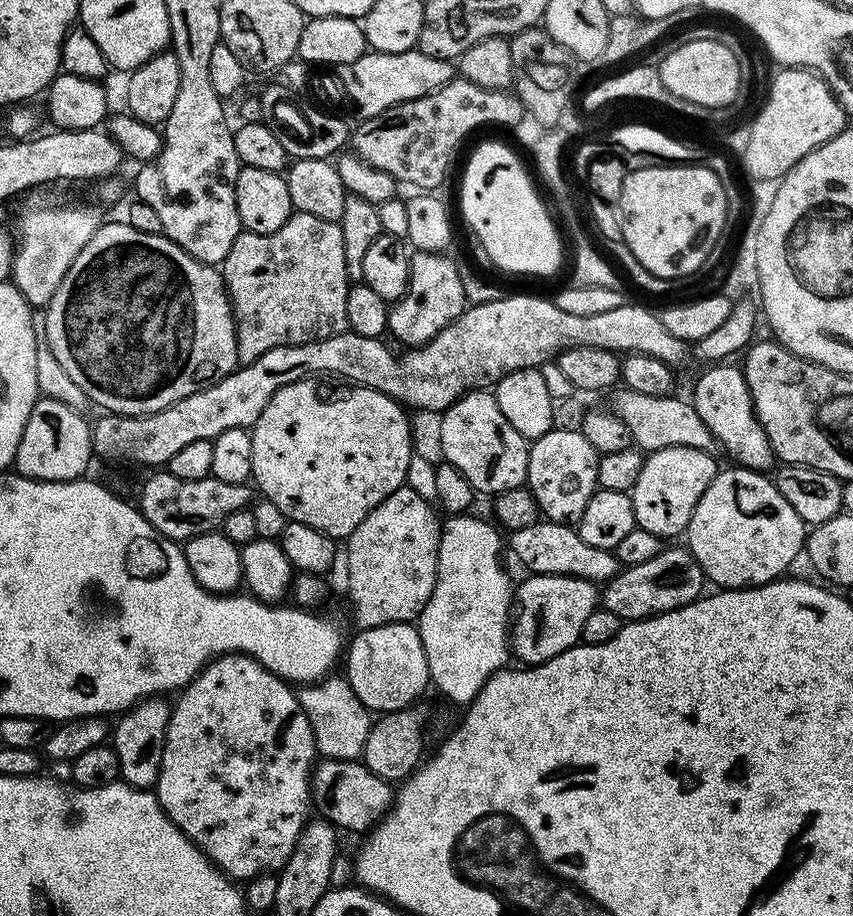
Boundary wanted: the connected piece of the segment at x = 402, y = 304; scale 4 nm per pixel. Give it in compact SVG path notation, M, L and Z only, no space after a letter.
M413 251L409 257L409 276L407 293L395 301L388 312L388 332L395 335L407 347L415 348L431 341L435 335L448 327L456 317L460 317L468 306L461 271L455 264L433 251Z

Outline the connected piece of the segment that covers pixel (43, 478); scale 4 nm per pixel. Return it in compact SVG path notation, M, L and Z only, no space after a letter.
M37 399L34 410L30 410L30 418L26 422L26 430L22 430L22 442L18 442L18 454L14 468L19 475L39 480L40 482L66 482L78 480L85 475L88 463L94 460L92 451L92 430L89 421L84 421L74 409L60 400Z

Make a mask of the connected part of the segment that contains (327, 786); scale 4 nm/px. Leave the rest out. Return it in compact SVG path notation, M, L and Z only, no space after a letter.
M321 759L312 770L312 795L315 807L321 808L328 823L336 825L341 833L371 832L387 816L394 803L393 785L371 772L360 760Z

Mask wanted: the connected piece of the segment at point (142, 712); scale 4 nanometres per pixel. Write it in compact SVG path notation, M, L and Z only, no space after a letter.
M149 698L132 705L110 732L111 747L118 754L120 780L135 788L155 789L162 770L162 750L166 746L166 730L172 717L172 708L164 698Z

